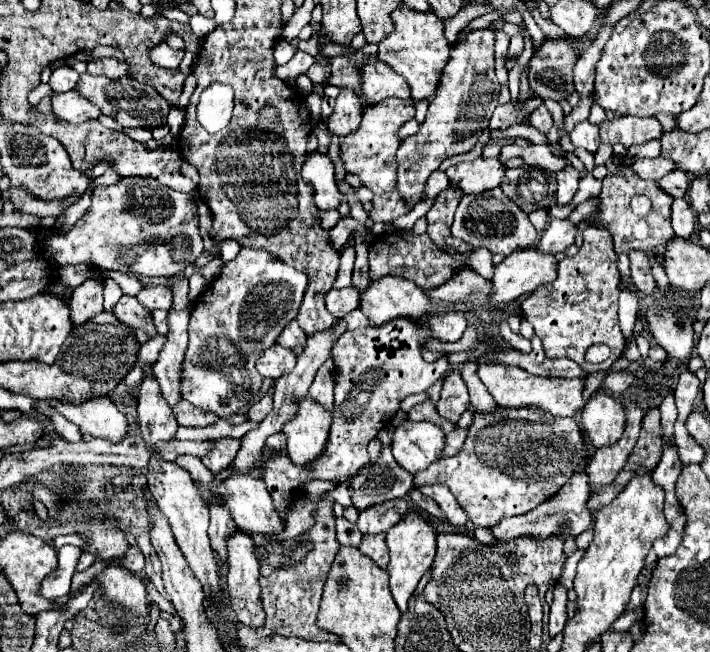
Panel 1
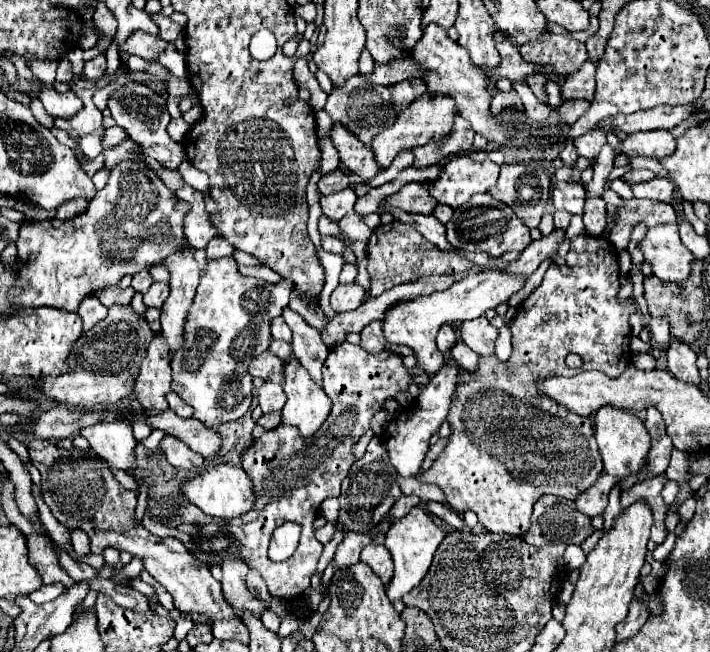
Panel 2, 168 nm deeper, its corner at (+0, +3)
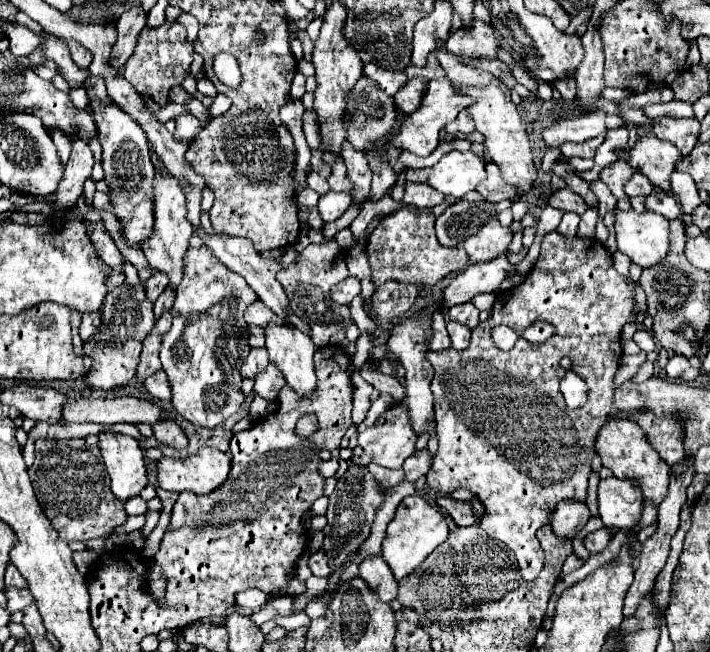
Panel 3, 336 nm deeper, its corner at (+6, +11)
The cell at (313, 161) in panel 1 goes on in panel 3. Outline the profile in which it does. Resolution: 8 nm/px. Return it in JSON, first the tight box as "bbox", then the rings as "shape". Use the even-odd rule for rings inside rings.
{"bbox":[318,191,352,221],"shape":[[[328,191],[326,195],[320,197],[318,211],[320,211],[322,221],[336,221],[338,217],[342,217],[348,211],[350,205],[352,205],[352,197],[350,195]]]}

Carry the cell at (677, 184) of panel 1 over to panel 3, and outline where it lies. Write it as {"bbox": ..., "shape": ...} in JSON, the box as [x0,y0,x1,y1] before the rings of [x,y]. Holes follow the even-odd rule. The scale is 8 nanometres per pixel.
{"bbox":[624,173,654,197],"shape":[[[634,173],[630,177],[630,181],[624,185],[624,193],[628,197],[636,197],[636,195],[650,195],[654,191],[654,187],[650,185],[650,181],[646,181],[646,177],[642,177],[642,173]]]}

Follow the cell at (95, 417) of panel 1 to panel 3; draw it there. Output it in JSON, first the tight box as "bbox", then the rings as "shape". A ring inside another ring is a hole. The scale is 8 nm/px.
{"bbox":[100,433,148,503],"shape":[[[100,433],[100,451],[112,479],[112,493],[124,503],[148,485],[146,465],[138,441],[128,435]]]}

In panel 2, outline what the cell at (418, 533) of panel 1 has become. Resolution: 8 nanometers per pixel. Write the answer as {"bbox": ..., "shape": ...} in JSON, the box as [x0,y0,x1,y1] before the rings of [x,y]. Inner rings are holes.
{"bbox":[384,505,444,601],"shape":[[[420,505],[412,507],[412,511],[406,517],[396,519],[390,525],[390,529],[386,531],[384,545],[394,559],[394,575],[392,575],[392,581],[386,585],[386,595],[392,601],[400,601],[406,593],[410,593],[414,587],[420,585],[420,581],[430,569],[432,557],[438,545],[442,543],[442,539],[444,539],[444,531],[430,519],[430,515]]]}

